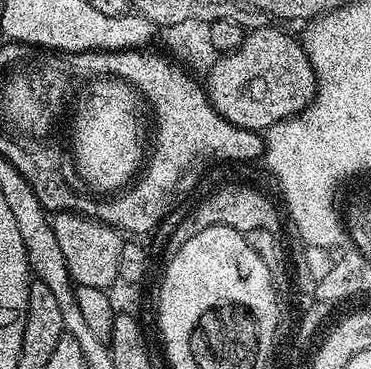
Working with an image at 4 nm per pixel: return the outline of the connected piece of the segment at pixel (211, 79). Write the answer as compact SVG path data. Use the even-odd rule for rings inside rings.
M267 26L247 31L236 50L221 53L204 76L206 97L232 126L265 133L282 120L290 120L314 101L318 83L310 59L297 39Z

